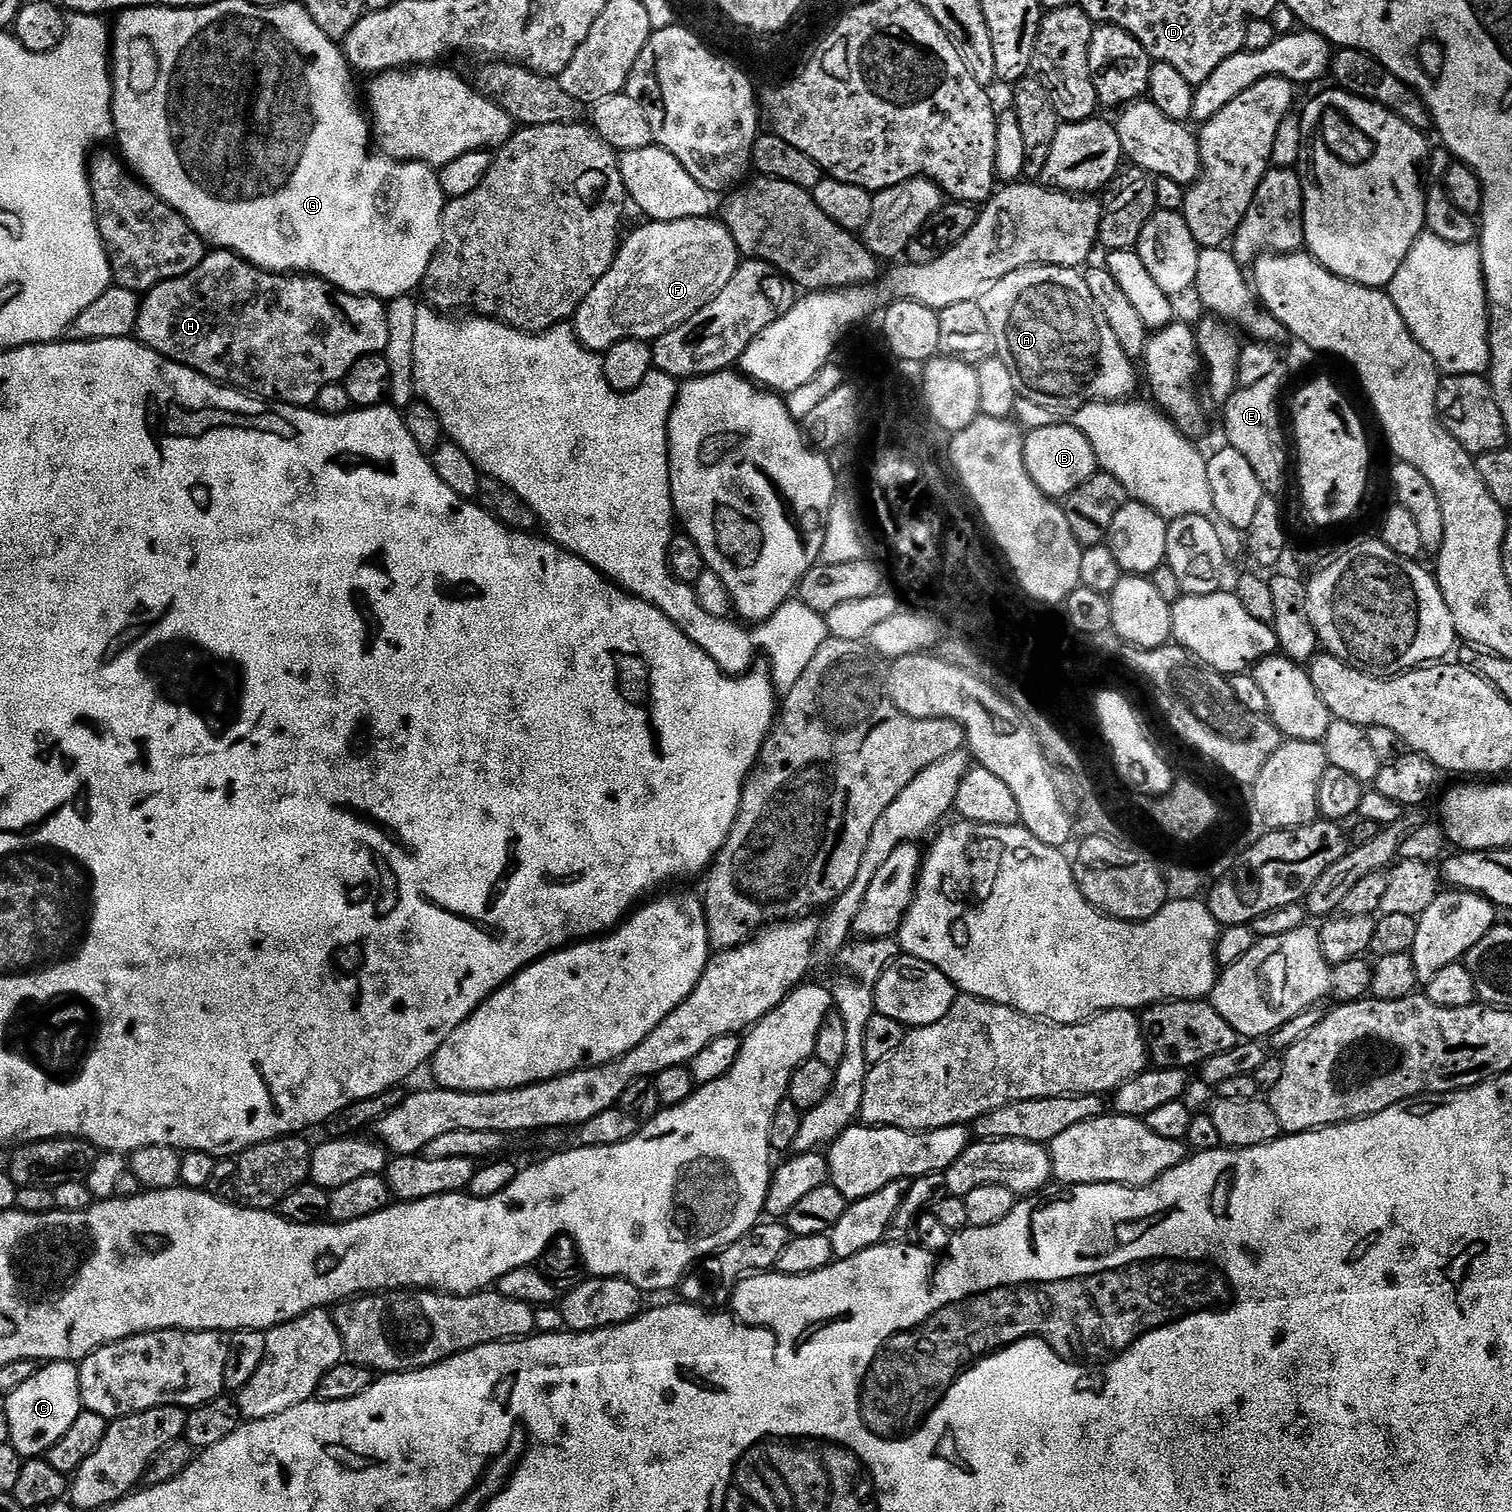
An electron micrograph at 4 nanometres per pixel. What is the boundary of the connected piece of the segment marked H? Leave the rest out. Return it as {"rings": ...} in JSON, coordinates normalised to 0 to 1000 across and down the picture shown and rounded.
{"rings":[[[140,165],[136,169],[134,173],[131,173],[131,176],[128,176],[128,179],[126,179],[126,181],[112,184],[95,194],[89,222],[93,227],[96,228],[99,231],[107,234],[110,238],[114,238],[126,245],[132,246],[136,250],[142,251],[144,254],[161,258],[175,266],[206,269],[208,268],[213,255],[226,253],[230,248],[231,242],[234,242],[234,239],[237,239],[237,237],[244,235],[248,233],[254,233],[257,228],[257,204],[255,199],[251,198],[249,196],[235,196],[233,193],[227,193],[225,190],[216,187],[211,183],[175,180],[175,178],[169,177],[163,172],[160,171],[157,167]]]}

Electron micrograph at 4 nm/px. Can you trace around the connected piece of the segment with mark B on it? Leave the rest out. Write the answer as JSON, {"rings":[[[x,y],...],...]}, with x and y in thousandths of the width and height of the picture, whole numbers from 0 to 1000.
{"rings":[[[708,279],[704,280],[690,280],[688,283],[681,285],[677,290],[676,300],[677,312],[683,317],[683,320],[690,328],[703,329],[708,327],[716,319],[718,319],[726,311],[724,295]]]}

